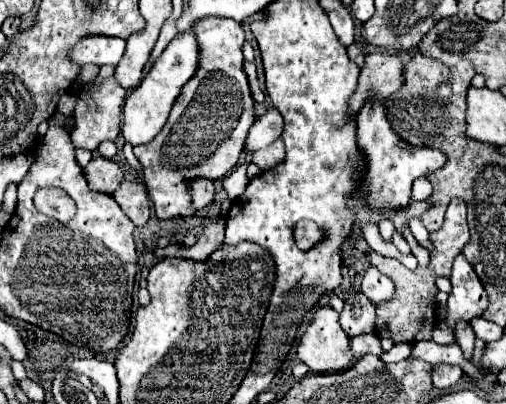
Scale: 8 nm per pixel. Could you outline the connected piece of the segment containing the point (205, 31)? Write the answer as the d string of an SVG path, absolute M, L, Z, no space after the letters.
M211 17L199 19L193 33L199 39L199 71L185 83L157 137L145 145L133 147L159 219L195 215L185 187L187 181L197 177L223 179L229 175L239 161L247 131L255 121L255 103L243 71L241 45L245 33L241 25L233 19Z

